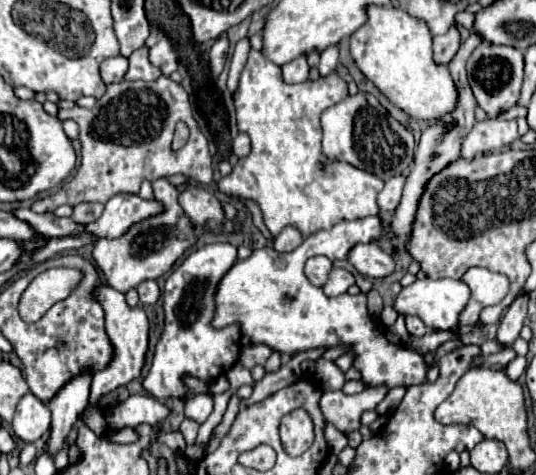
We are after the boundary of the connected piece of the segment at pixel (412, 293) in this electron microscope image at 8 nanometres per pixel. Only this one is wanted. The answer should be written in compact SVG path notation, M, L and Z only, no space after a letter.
M423 278L423 280L415 280L411 286L405 286L395 296L393 308L399 314L403 314L403 316L407 316L407 314L419 316L425 322L425 326L429 326L429 328L449 330L449 328L457 326L459 312L465 308L467 300L469 300L469 288L461 280L451 280L451 278L431 280L431 278Z

